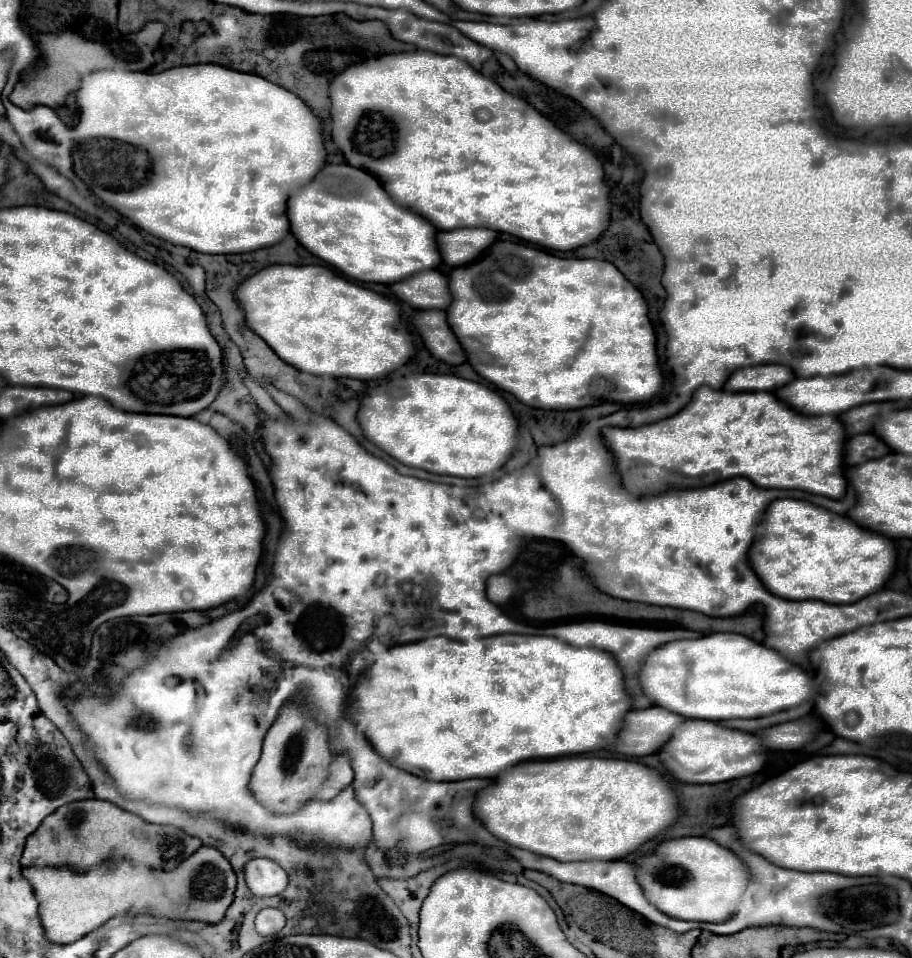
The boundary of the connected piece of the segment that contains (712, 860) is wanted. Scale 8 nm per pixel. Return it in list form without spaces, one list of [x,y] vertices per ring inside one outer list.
[[[682,837],[660,843],[654,853],[636,861],[636,877],[654,907],[684,921],[728,921],[740,911],[750,891],[750,869],[730,849],[708,837]]]

